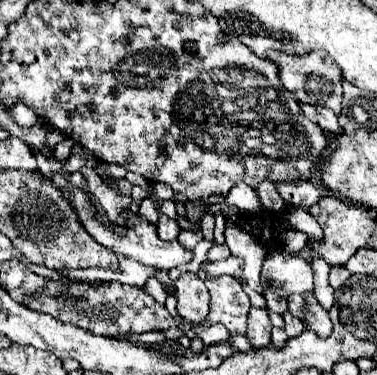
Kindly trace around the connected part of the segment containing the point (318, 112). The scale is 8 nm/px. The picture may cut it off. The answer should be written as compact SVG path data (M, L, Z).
M301 104L301 110L305 112L305 116L309 120L313 120L315 124L319 124L325 132L329 132L331 138L337 138L341 134L341 126L337 122L337 114L329 108L323 106L309 106L309 104Z

